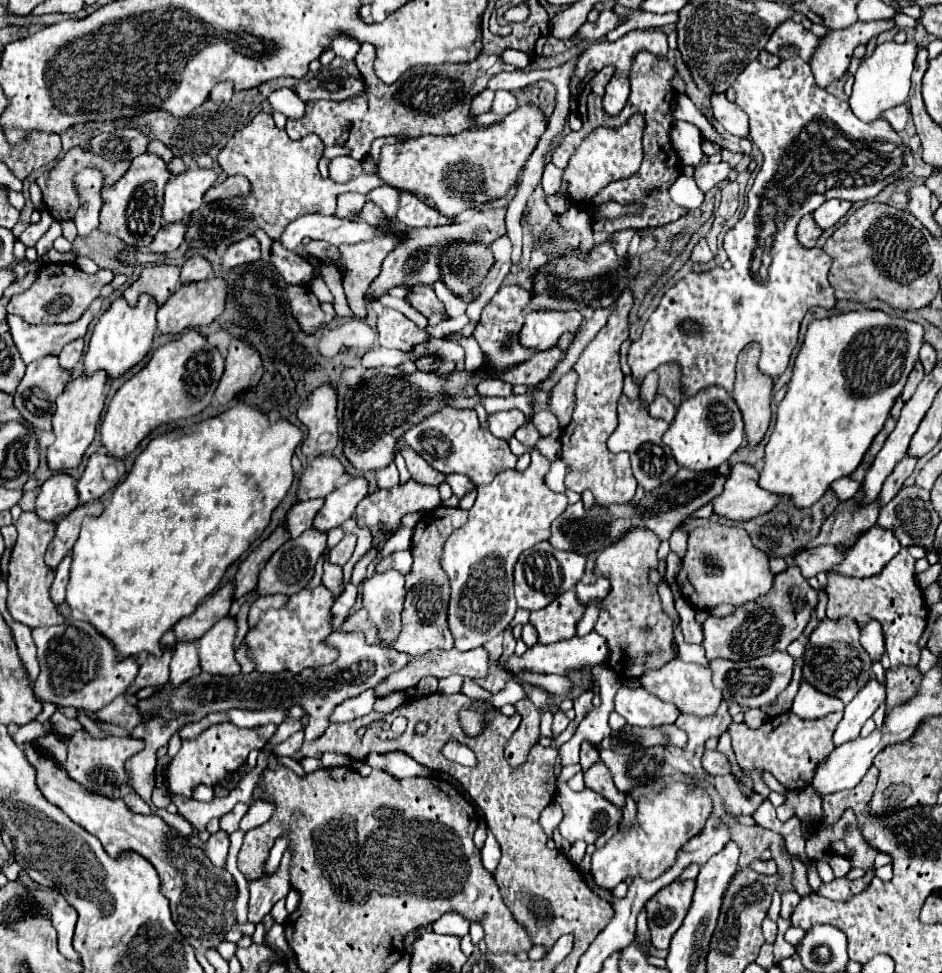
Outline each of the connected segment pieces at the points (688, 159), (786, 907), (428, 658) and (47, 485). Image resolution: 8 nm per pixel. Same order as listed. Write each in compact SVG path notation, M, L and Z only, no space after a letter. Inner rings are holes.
M675 121L671 127L671 145L679 155L681 165L697 165L703 157L701 153L703 135L695 123Z
M787 891L781 895L781 917L791 919L795 907L801 903L801 897L795 891Z
M455 647L447 649L447 651L445 649L433 649L431 653L425 653L421 657L413 657L409 661L409 665L403 667L401 671L391 673L387 677L387 681L383 681L383 683L377 685L377 693L379 693L379 697L383 697L383 695L387 695L391 691L397 691L397 689L403 691L403 689L407 689L411 685L417 685L421 677L427 676L437 677L437 679L451 675L463 675L463 677L471 677L471 679L485 678L488 675L488 661L487 651L483 647L477 647L473 651L459 651Z
M55 473L41 485L35 513L41 519L57 521L77 505L79 505L77 481L67 473Z

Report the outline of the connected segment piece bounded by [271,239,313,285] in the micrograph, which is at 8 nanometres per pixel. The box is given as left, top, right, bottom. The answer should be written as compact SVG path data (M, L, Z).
M273 239L271 245L271 261L277 267L277 271L285 277L287 283L291 285L307 285L311 279L311 263L307 263L305 259L301 259L297 255L297 251L291 251L287 247L283 247L283 243L279 239Z

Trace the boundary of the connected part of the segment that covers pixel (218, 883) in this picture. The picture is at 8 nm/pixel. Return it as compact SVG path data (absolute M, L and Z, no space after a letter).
M25 743L25 755L31 765L37 769L37 785L41 793L57 807L61 807L75 823L93 833L105 847L109 855L119 855L121 851L137 851L147 857L161 877L161 893L171 901L171 911L175 923L183 937L195 949L217 947L229 929L233 929L233 895L237 897L237 887L233 889L233 877L215 867L201 849L193 849L187 837L177 835L177 831L167 825L157 815L139 815L127 809L123 799L101 797L89 793L77 781L67 777L67 771L61 765L55 765L53 759L45 757L31 743Z

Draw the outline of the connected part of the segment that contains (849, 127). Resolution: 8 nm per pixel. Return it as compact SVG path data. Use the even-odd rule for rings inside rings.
M797 59L781 61L773 69L765 69L757 61L749 63L731 85L737 93L737 105L749 115L751 141L763 153L763 165L749 189L747 211L733 229L725 235L725 251L733 263L729 270L714 268L705 272L691 272L677 281L661 299L659 307L649 317L643 335L629 349L629 365L633 383L641 387L647 371L667 361L677 361L682 370L682 396L691 397L709 387L721 385L733 391L735 363L739 351L747 343L761 343L759 369L771 377L779 377L787 365L791 351L797 345L799 325L811 307L835 307L833 287L827 281L831 257L823 249L807 249L797 239L797 225L803 215L813 213L827 199L867 201L879 191L899 179L907 179L915 169L913 151L903 143L897 131L883 117L865 123L841 101L817 87L809 63ZM683 319L693 319L701 325L701 333L685 333L679 329Z

